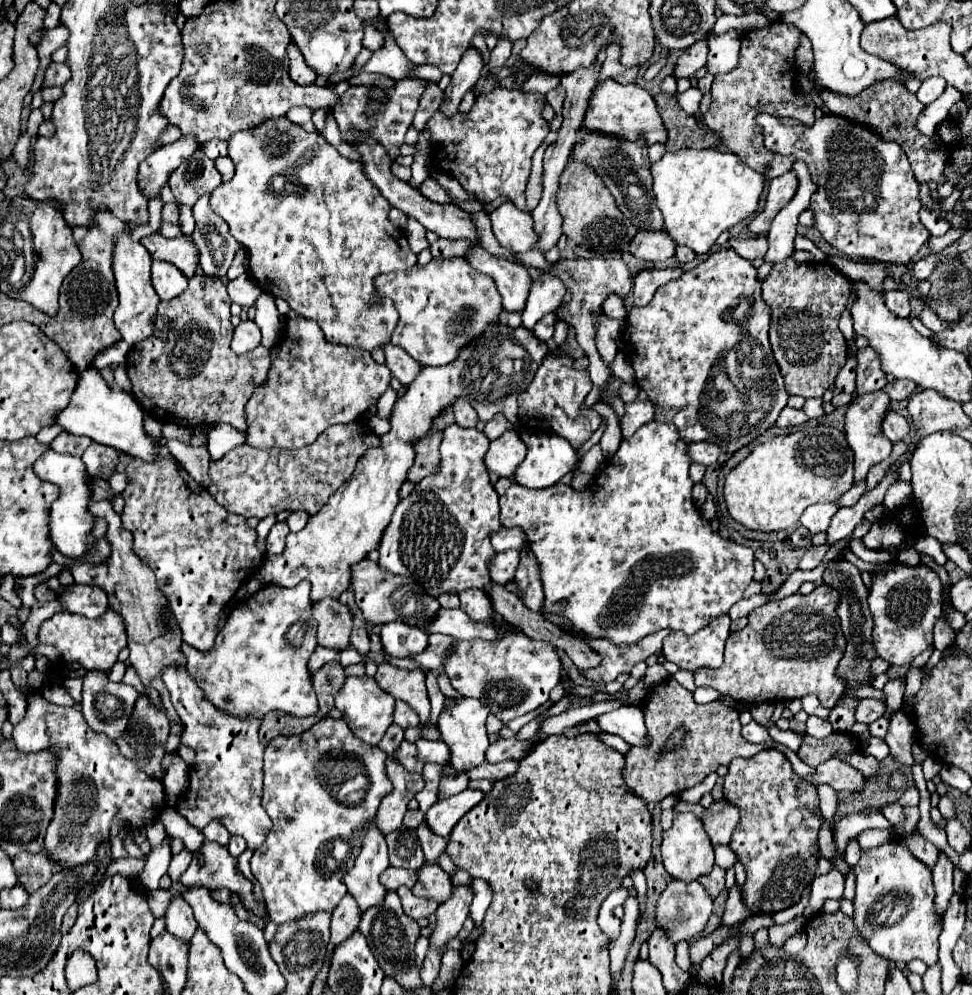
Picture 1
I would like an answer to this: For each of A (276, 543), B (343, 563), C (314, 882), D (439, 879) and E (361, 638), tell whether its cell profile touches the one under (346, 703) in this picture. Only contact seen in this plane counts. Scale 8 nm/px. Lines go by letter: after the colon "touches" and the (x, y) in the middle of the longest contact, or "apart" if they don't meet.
A: apart
B: apart
C: touches (355, 736)
D: apart
E: apart

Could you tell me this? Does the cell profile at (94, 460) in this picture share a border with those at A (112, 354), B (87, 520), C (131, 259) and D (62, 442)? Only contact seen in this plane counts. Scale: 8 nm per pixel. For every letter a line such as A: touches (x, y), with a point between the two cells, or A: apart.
A: apart
B: touches (84, 466)
C: apart
D: touches (85, 448)

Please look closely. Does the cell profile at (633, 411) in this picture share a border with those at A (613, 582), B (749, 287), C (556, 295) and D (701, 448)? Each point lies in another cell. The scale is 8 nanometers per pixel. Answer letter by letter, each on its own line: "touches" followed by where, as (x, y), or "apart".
A: touches (639, 428)
B: touches (653, 407)
C: apart
D: apart

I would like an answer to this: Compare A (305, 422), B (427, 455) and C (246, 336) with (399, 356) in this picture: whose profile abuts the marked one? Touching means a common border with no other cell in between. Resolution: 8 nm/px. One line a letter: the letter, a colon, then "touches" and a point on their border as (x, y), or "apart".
A: touches (388, 368)
B: apart
C: apart

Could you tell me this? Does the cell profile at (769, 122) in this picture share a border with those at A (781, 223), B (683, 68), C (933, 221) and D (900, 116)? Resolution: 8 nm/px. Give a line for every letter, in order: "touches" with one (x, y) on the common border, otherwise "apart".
A: touches (809, 173)
B: apart
C: touches (922, 222)
D: touches (882, 138)

